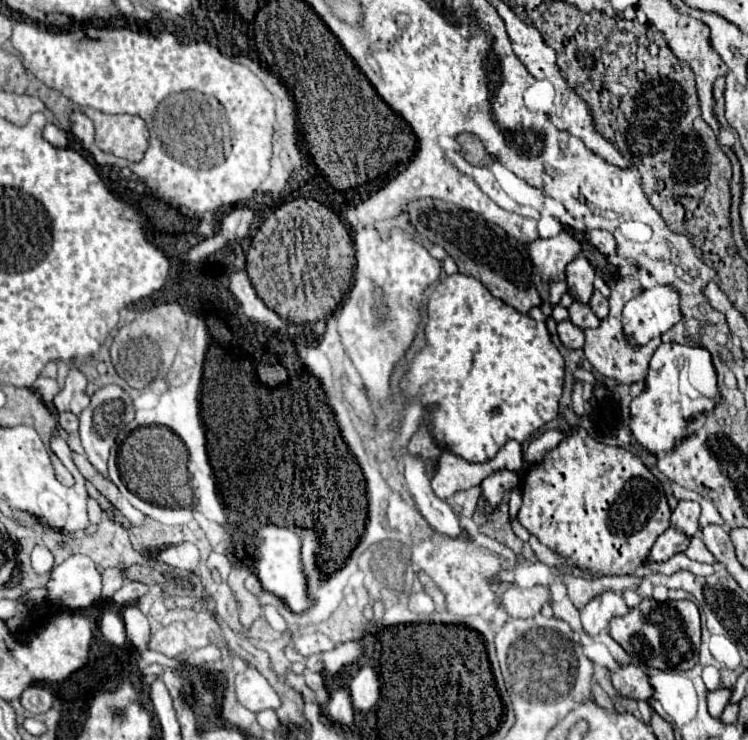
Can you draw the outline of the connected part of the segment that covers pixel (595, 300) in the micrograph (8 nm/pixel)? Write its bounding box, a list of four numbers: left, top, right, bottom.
[589,290,609,320]

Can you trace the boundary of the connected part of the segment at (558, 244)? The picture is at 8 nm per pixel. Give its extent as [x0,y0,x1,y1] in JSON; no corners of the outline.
[529,232,581,282]

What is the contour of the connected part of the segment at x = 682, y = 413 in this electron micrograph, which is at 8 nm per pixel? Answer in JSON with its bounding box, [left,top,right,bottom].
[631,344,719,454]

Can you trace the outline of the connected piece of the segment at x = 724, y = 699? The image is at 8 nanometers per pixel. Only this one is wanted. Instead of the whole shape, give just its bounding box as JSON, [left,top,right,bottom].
[707,688,731,718]

